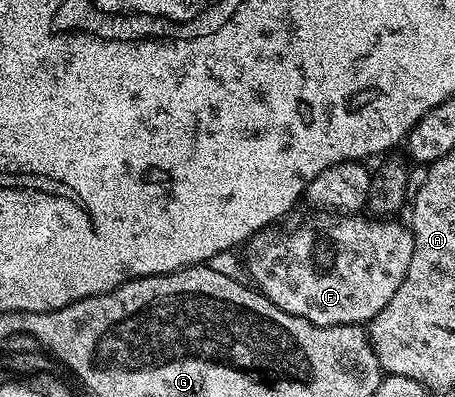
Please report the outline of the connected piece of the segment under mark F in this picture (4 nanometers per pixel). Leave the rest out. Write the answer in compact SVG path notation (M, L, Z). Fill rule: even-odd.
M324 213L317 223L300 223L284 236L261 233L253 235L246 244L248 275L260 291L278 309L294 317L302 317L314 325L367 325L390 305L390 297L398 293L398 285L406 281L410 257L414 257L414 237L407 226L395 218L381 221L364 213Z

